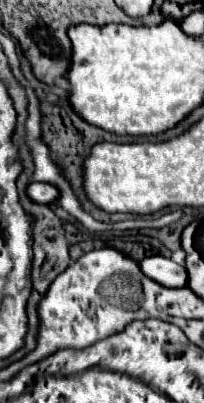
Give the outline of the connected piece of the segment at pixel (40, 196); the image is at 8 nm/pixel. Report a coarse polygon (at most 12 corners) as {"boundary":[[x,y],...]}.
{"boundary":[[29,183],[27,197],[39,205],[57,199],[49,183]]}

